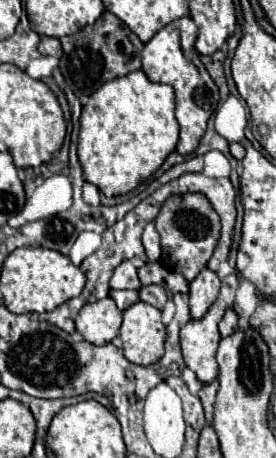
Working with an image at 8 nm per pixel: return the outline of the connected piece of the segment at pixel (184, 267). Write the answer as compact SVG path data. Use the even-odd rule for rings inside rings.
M198 193L168 197L154 223L160 233L160 245L162 245L160 263L168 271L182 273L188 281L192 281L208 265L208 259L212 257L212 251L220 235L220 219L212 209L210 201Z

